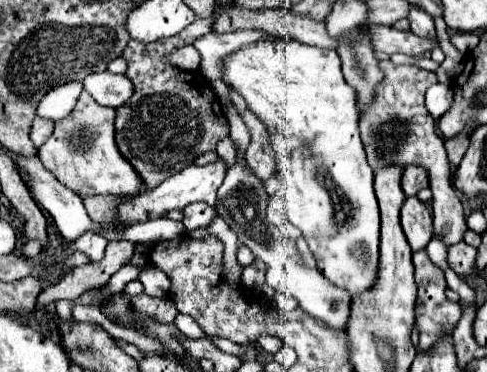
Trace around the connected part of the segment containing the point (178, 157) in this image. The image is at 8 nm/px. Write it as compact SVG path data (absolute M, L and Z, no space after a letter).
M214 18L194 20L178 36L150 44L130 40L122 52L122 58L128 62L126 76L134 84L134 94L116 110L116 146L142 178L145 191L192 164L202 152L214 152L216 144L230 132L222 104L214 96L208 80L202 80L200 72L172 68L166 60L174 50L210 32L214 32Z

